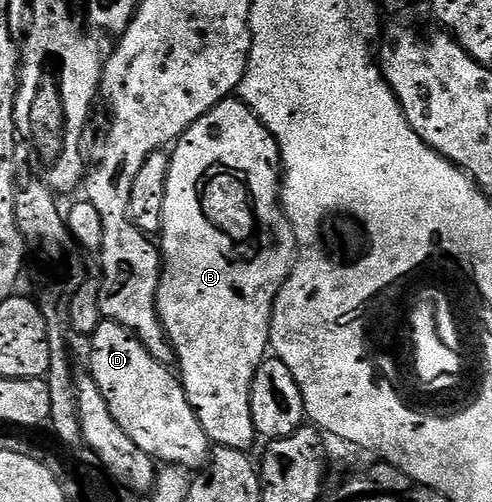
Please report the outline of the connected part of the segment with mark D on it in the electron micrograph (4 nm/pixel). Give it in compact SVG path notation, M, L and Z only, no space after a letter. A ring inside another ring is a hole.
M102 319L87 345L88 372L93 374L99 391L103 391L115 423L131 435L131 443L135 443L139 451L147 451L154 462L178 465L188 471L204 469L211 442L187 399L180 376L174 370L172 373L166 362L155 360L132 331L114 321Z

